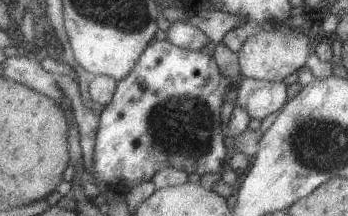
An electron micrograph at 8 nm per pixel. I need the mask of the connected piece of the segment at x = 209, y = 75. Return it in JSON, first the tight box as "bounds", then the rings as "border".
{"bounds":[93,39,251,189],"border":[[[153,39],[141,63],[135,71],[118,83],[115,99],[105,107],[101,114],[101,127],[93,165],[94,177],[109,183],[111,187],[133,189],[141,183],[153,181],[159,171],[166,167],[197,173],[223,173],[227,167],[247,169],[251,165],[251,156],[237,151],[231,155],[225,137],[225,123],[223,123],[223,107],[225,97],[234,82],[223,75],[217,59],[212,52],[193,51],[167,39],[159,41]]]}

